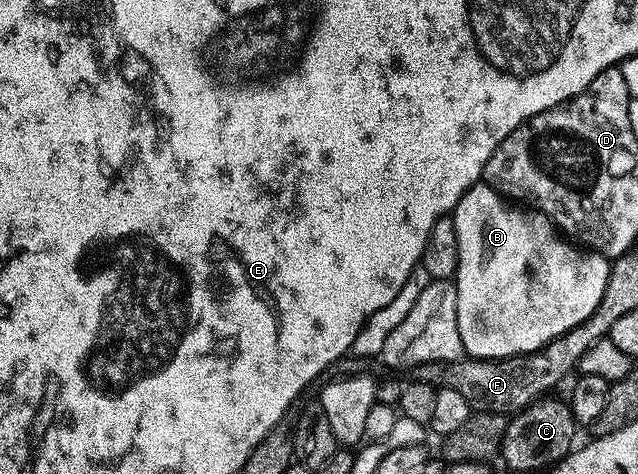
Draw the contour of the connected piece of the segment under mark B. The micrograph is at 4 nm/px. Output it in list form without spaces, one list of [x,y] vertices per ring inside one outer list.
[[[481,181],[460,198],[450,218],[458,237],[458,269],[454,276],[458,333],[471,358],[509,359],[512,355],[528,355],[546,346],[554,337],[574,329],[574,325],[586,321],[586,317],[598,309],[608,288],[609,260],[584,249],[575,251],[547,215],[513,205],[504,195]]]

